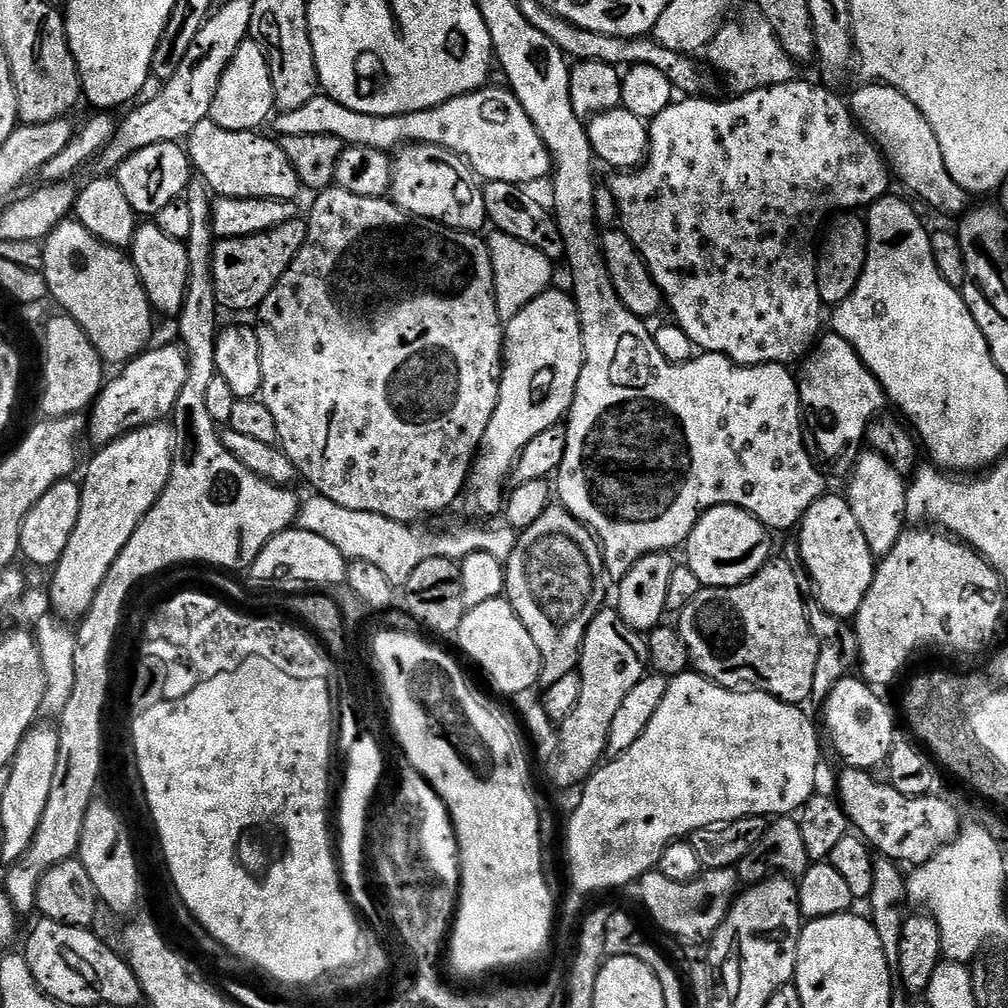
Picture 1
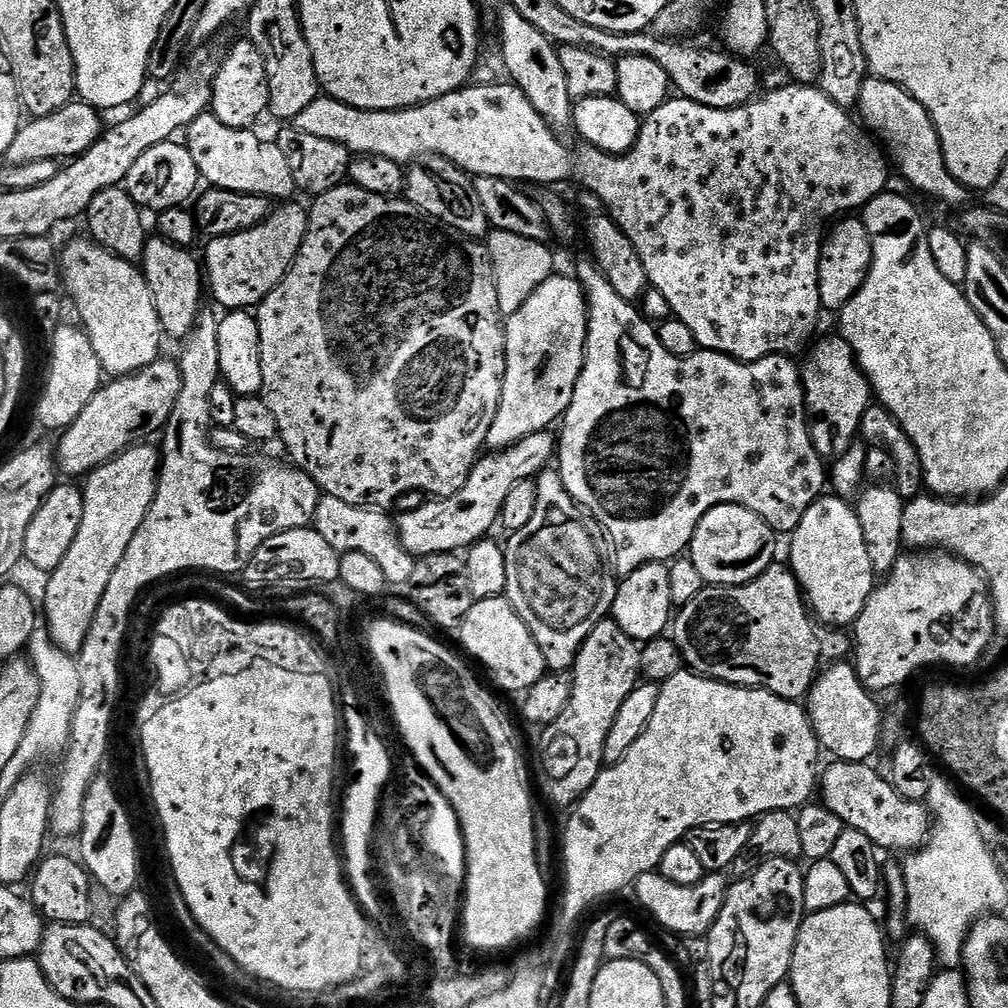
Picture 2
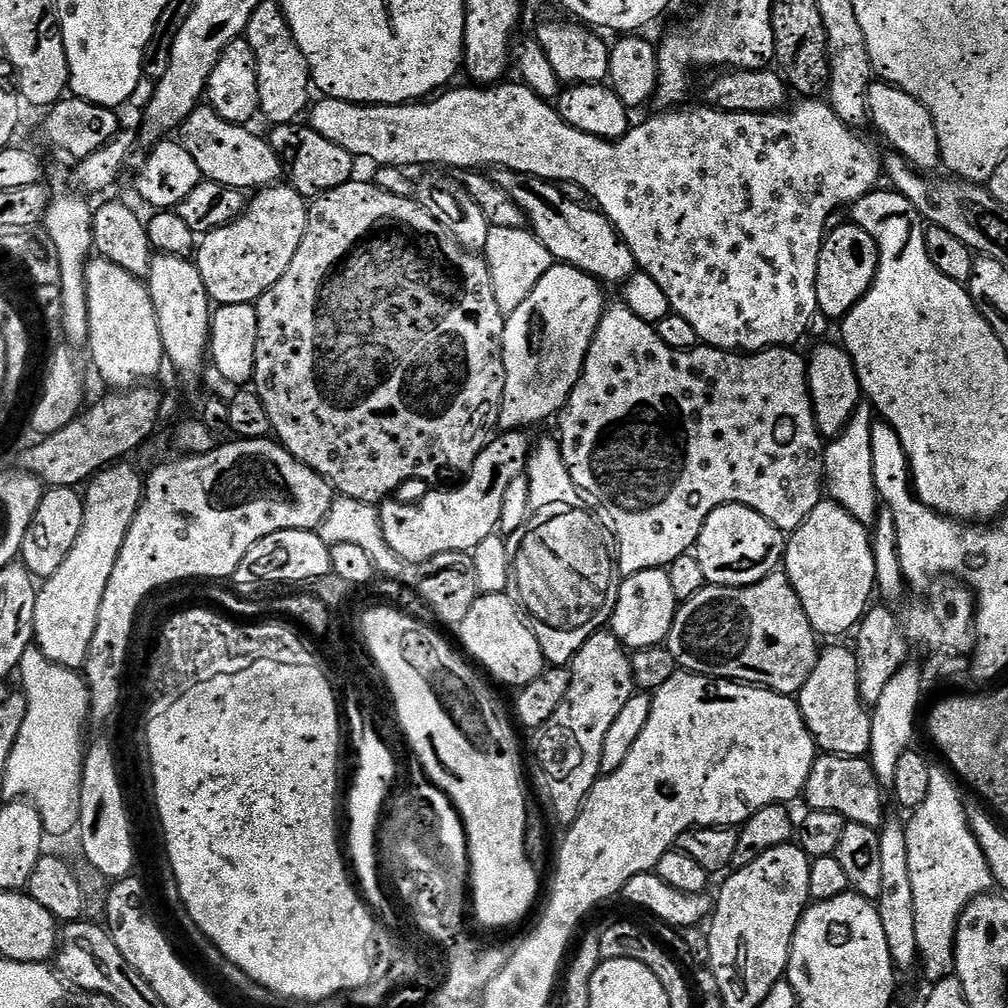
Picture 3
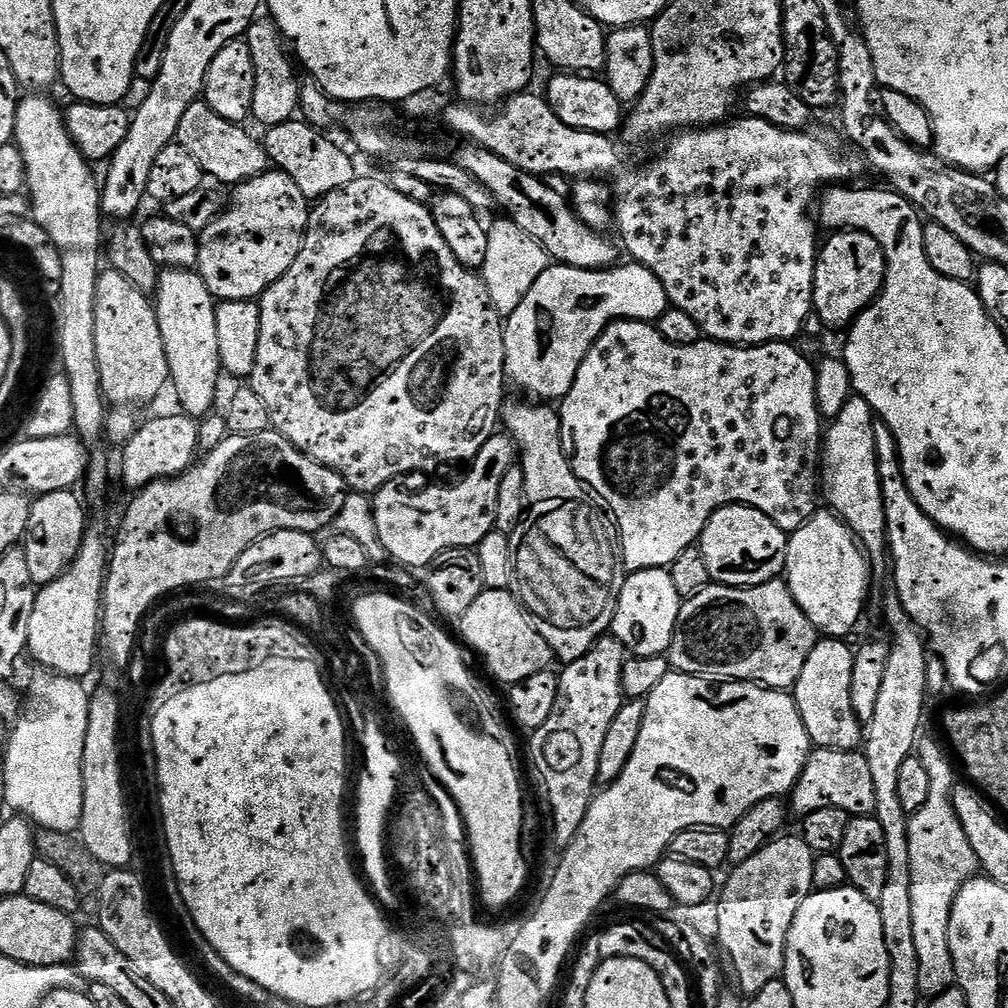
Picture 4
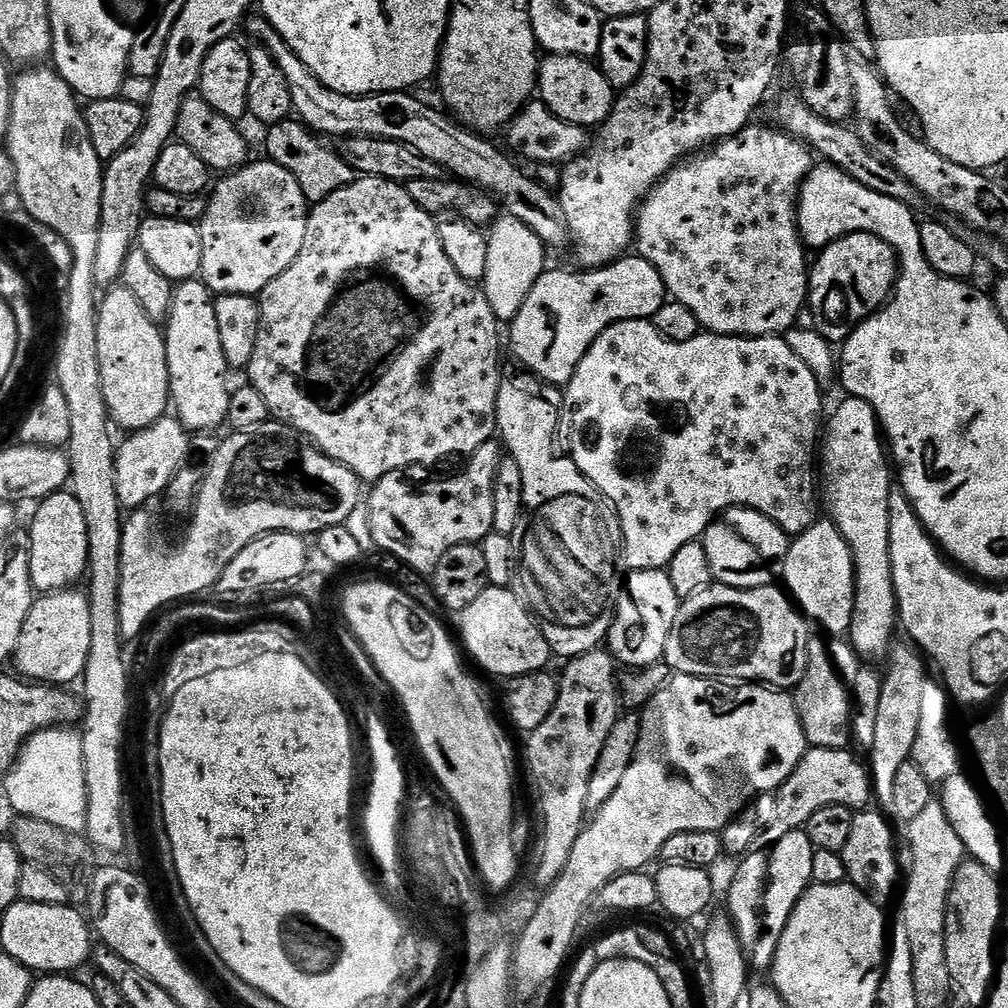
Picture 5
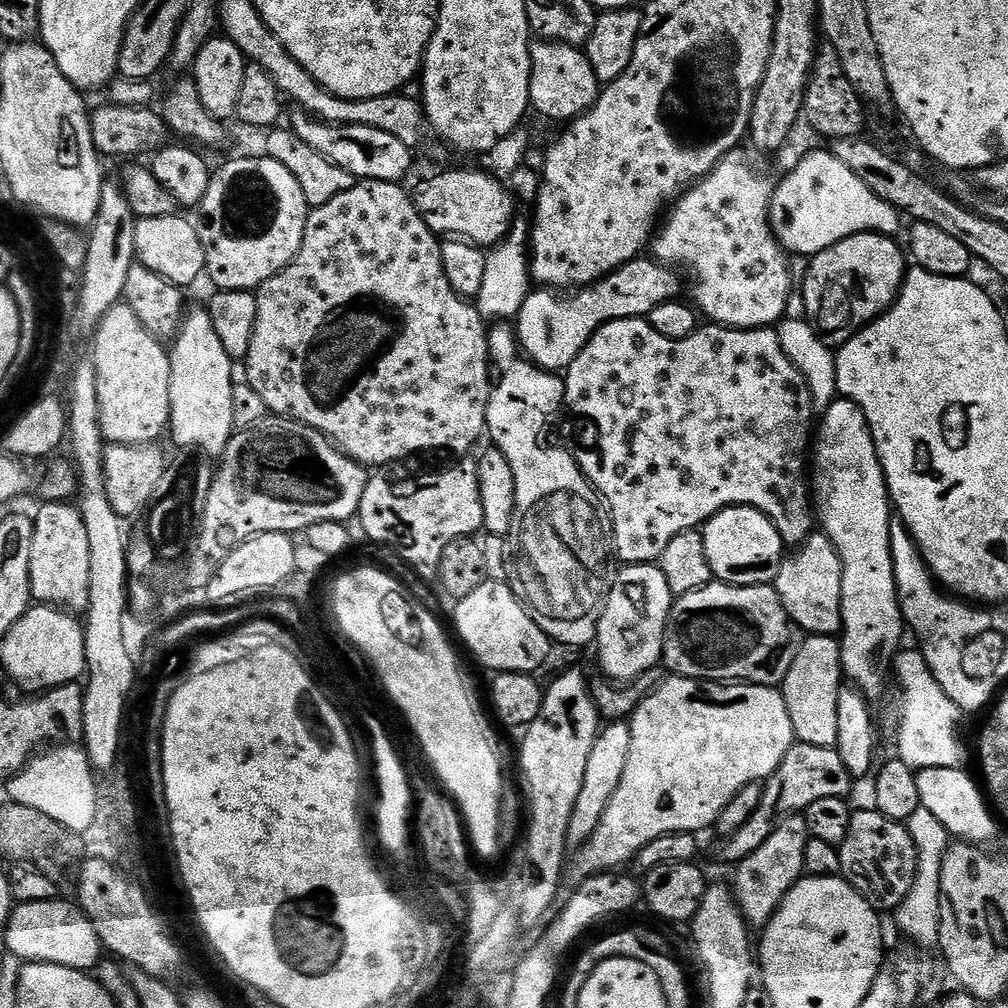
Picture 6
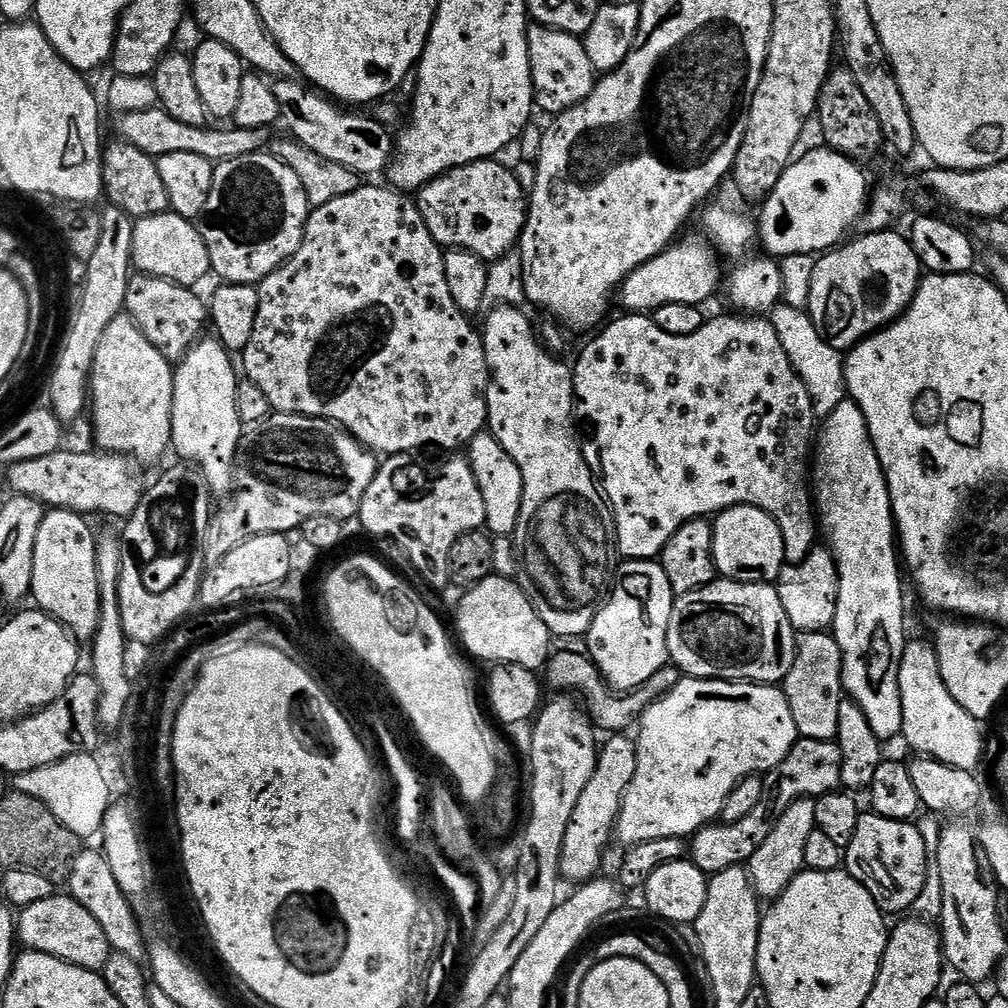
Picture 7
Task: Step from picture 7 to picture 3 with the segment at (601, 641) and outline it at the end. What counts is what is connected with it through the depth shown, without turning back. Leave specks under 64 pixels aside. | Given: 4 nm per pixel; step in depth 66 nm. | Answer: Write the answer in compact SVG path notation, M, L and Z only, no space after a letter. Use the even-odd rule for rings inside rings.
M647 568L627 577L621 583L616 608L612 611L610 630L629 650L649 648L664 644L670 634L670 626L676 617L678 601L670 587L670 578L662 568Z

